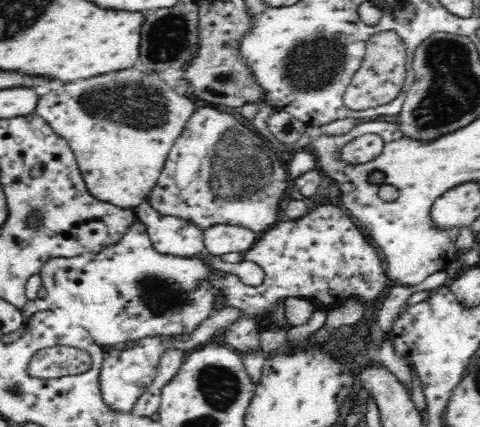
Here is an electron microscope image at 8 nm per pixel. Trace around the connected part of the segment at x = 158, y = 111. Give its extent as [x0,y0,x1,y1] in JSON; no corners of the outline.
[35,66,197,209]

